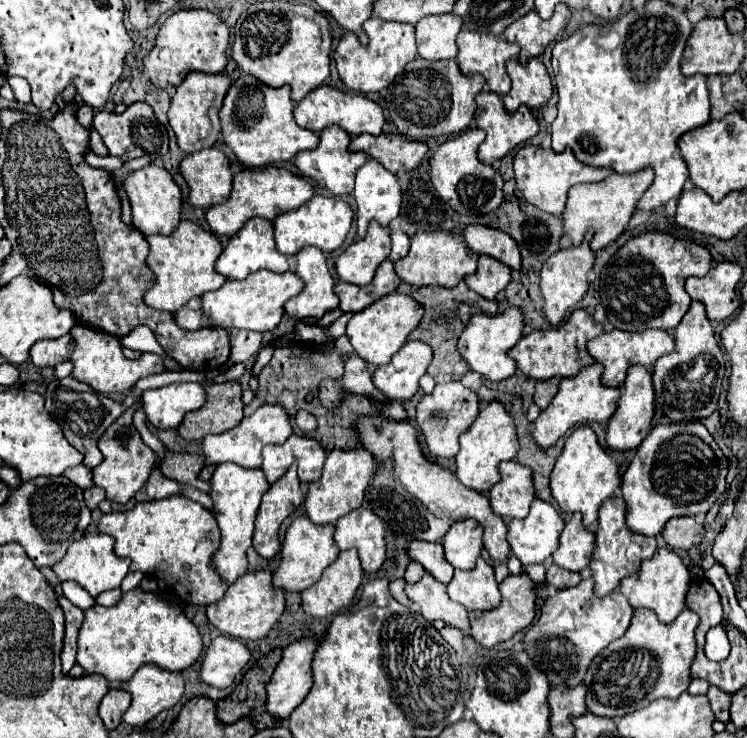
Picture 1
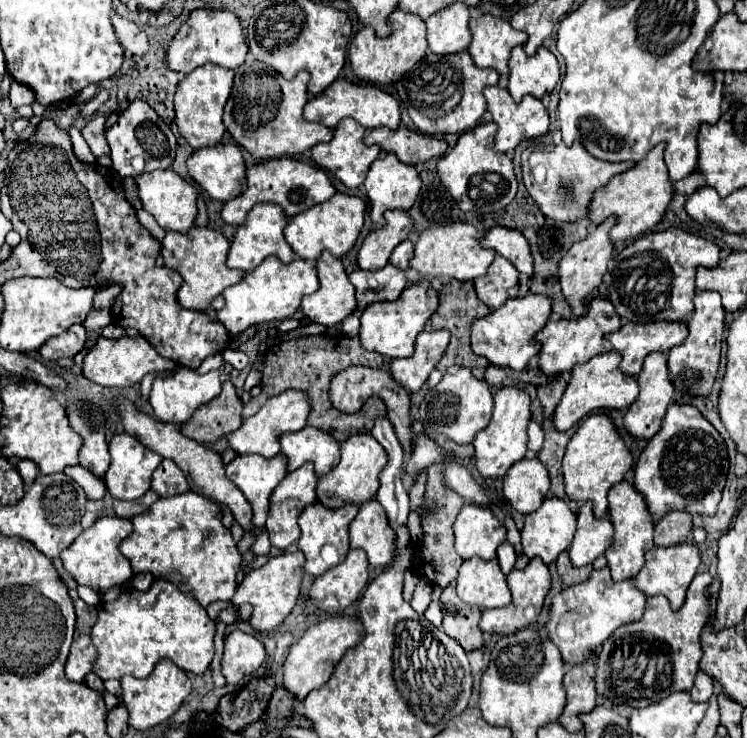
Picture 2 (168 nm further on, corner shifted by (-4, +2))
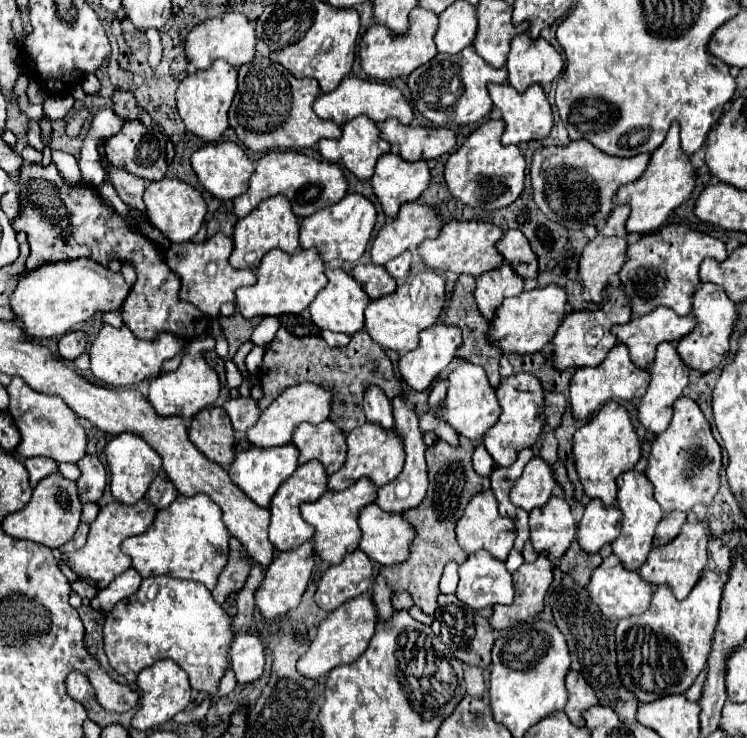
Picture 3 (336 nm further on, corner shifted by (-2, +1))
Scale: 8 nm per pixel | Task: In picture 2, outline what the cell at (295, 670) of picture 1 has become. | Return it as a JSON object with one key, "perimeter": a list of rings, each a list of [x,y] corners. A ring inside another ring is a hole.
{"perimeter":[[[336,616],[328,618],[326,622],[318,622],[316,626],[310,626],[304,636],[290,648],[290,654],[284,662],[284,686],[298,696],[298,700],[304,700],[310,690],[316,690],[324,686],[340,658],[350,650],[350,646],[358,646],[358,642],[364,636],[364,626],[358,616]]]}

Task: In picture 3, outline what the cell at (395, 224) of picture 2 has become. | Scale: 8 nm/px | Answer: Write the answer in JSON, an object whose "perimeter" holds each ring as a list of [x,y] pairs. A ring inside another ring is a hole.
{"perimeter":[[[416,201],[404,203],[394,221],[386,223],[372,241],[372,263],[386,265],[406,249],[418,247],[424,239],[436,239],[442,223],[438,215]]]}

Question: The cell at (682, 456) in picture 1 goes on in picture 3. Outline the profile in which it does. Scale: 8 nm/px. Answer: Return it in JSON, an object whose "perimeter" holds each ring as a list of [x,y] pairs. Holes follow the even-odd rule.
{"perimeter":[[[680,397],[674,403],[674,415],[670,427],[656,435],[644,475],[654,485],[654,499],[664,513],[684,511],[688,513],[694,505],[712,505],[720,487],[722,449],[716,443],[710,423],[702,415],[700,407],[690,397]]]}

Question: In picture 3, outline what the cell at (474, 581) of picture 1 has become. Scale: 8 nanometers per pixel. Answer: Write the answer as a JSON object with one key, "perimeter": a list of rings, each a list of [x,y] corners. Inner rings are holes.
{"perimeter":[[[486,551],[468,555],[468,559],[458,567],[460,583],[456,597],[472,609],[510,605],[514,601],[512,575],[506,571],[504,563],[494,559]]]}

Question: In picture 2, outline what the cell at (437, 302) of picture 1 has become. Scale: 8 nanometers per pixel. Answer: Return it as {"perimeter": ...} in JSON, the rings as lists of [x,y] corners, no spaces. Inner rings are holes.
{"perimeter":[[[450,280],[442,290],[440,290],[440,304],[438,304],[438,310],[432,314],[432,328],[438,330],[438,328],[446,328],[452,332],[452,340],[450,340],[450,346],[446,350],[446,354],[442,356],[440,360],[440,366],[448,368],[452,364],[458,364],[458,366],[464,366],[464,368],[470,368],[474,370],[474,376],[478,376],[480,380],[484,380],[484,372],[486,368],[490,366],[490,362],[486,362],[486,358],[478,356],[472,352],[470,348],[470,328],[472,324],[478,320],[478,318],[484,318],[486,314],[490,312],[490,308],[480,302],[480,298],[476,296],[474,292],[474,284],[468,280],[468,282],[462,282],[462,280]]]}

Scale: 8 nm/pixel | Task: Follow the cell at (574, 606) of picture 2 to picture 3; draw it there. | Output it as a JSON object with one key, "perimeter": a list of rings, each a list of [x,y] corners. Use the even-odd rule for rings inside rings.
{"perimeter":[[[610,555],[608,559],[602,561],[600,567],[594,569],[590,583],[586,585],[586,593],[590,597],[592,603],[596,603],[600,607],[600,613],[610,619],[610,621],[620,621],[624,617],[632,617],[632,615],[642,615],[652,599],[652,585],[646,583],[638,571],[626,571],[620,561]]]}

